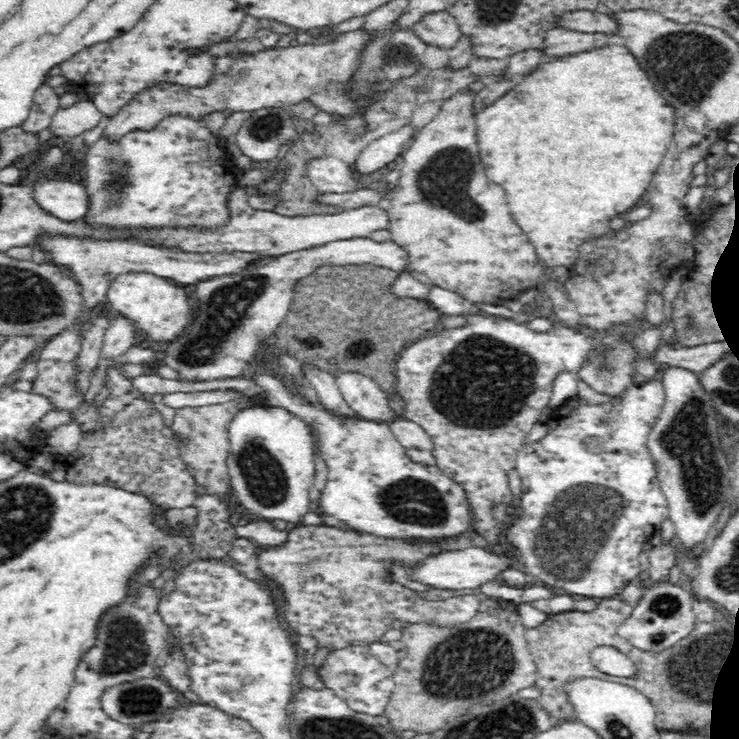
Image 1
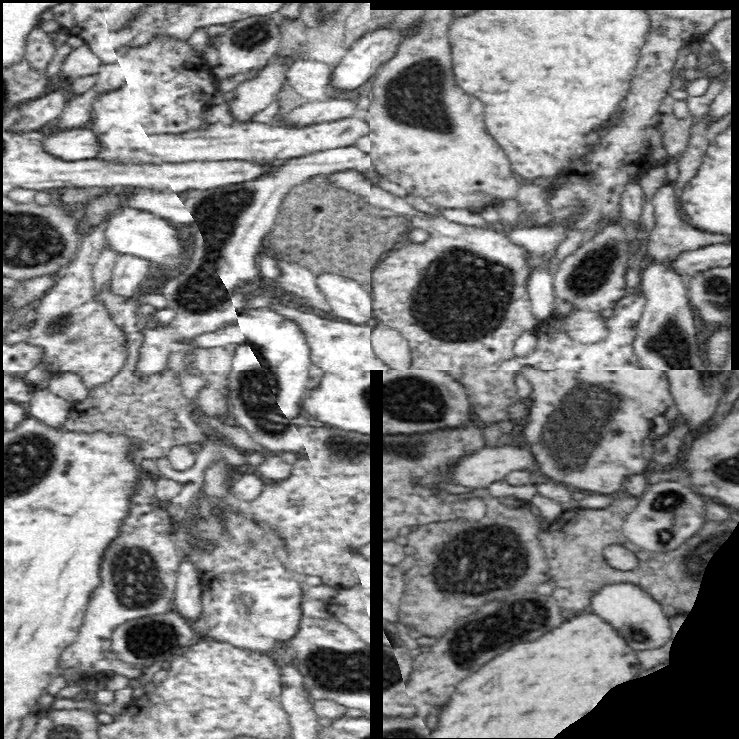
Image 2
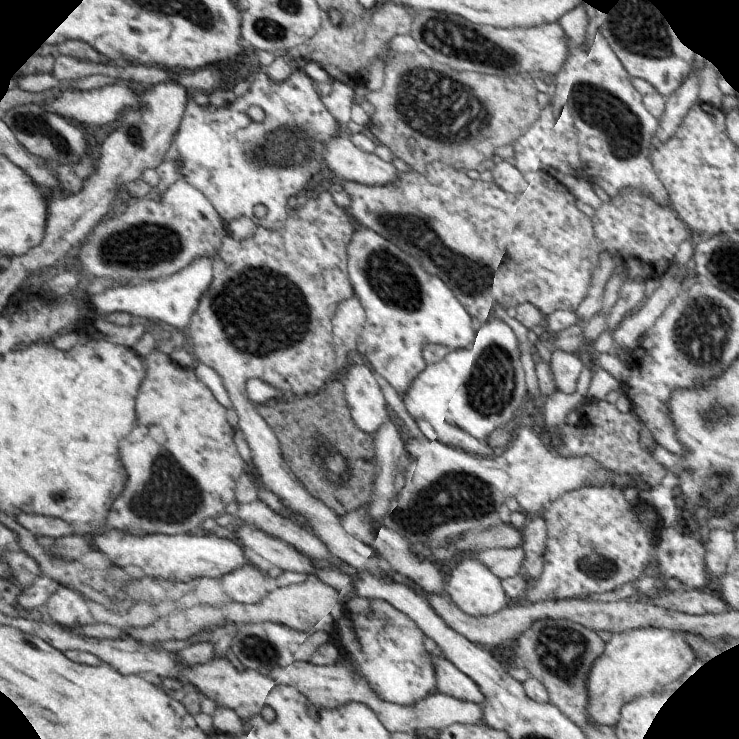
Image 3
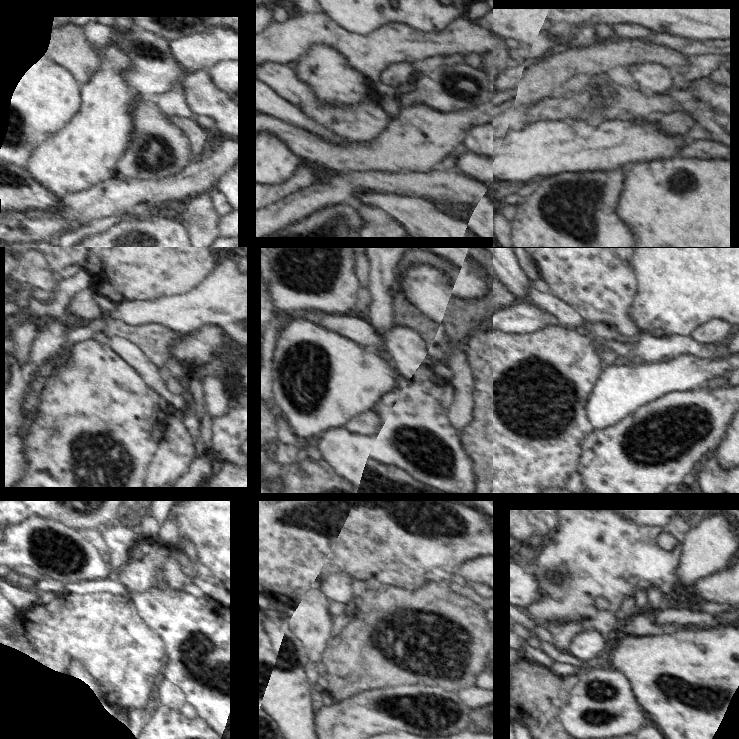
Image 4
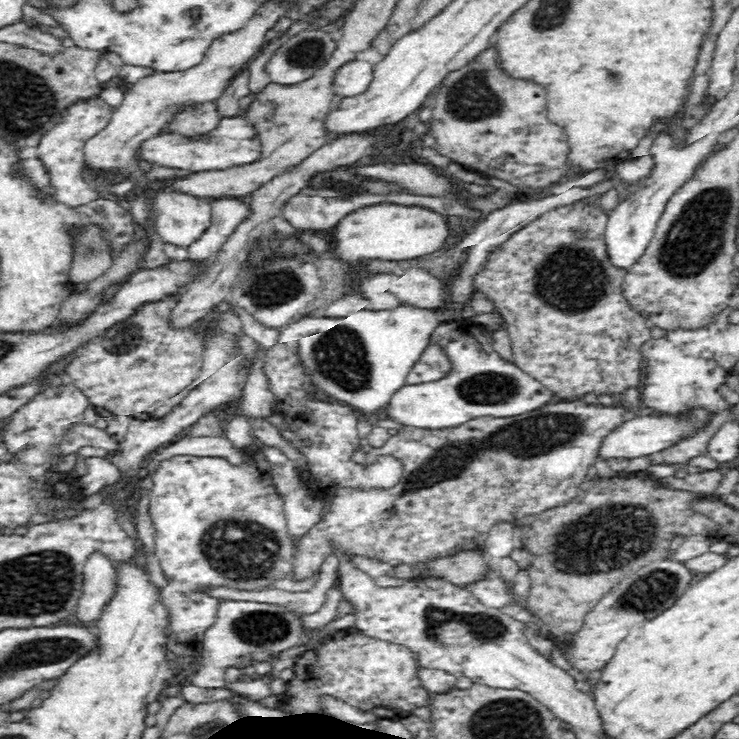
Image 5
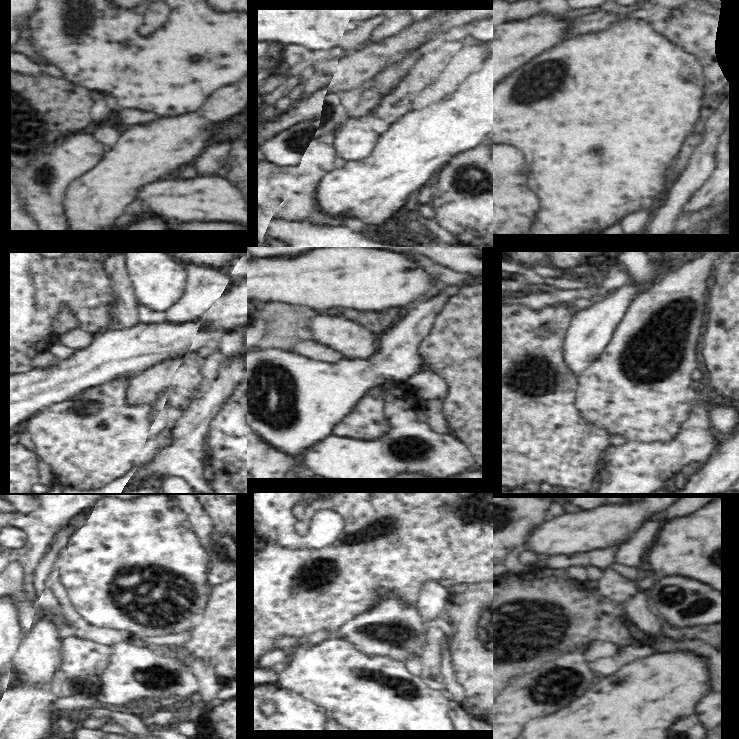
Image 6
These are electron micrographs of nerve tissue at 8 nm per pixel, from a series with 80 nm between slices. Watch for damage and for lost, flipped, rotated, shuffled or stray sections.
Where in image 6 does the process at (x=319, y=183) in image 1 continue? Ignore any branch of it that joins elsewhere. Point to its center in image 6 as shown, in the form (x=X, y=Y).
(x=356, y=140)

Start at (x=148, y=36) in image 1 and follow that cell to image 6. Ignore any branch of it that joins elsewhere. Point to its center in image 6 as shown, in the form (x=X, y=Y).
(x=199, y=50)

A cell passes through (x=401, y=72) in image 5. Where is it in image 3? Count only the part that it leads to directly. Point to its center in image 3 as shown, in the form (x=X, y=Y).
(x=180, y=557)

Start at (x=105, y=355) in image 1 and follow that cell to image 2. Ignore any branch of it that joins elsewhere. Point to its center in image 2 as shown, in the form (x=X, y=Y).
(x=128, y=271)

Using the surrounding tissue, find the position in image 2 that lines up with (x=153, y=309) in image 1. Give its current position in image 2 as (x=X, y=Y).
(x=152, y=250)

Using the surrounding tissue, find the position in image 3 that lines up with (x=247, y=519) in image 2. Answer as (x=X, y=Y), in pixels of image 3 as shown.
(x=587, y=298)

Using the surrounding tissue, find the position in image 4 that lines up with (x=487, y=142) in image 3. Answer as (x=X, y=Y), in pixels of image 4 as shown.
(x=362, y=617)

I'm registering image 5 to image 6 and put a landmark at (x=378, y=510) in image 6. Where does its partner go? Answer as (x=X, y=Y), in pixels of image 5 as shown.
(x=442, y=449)

